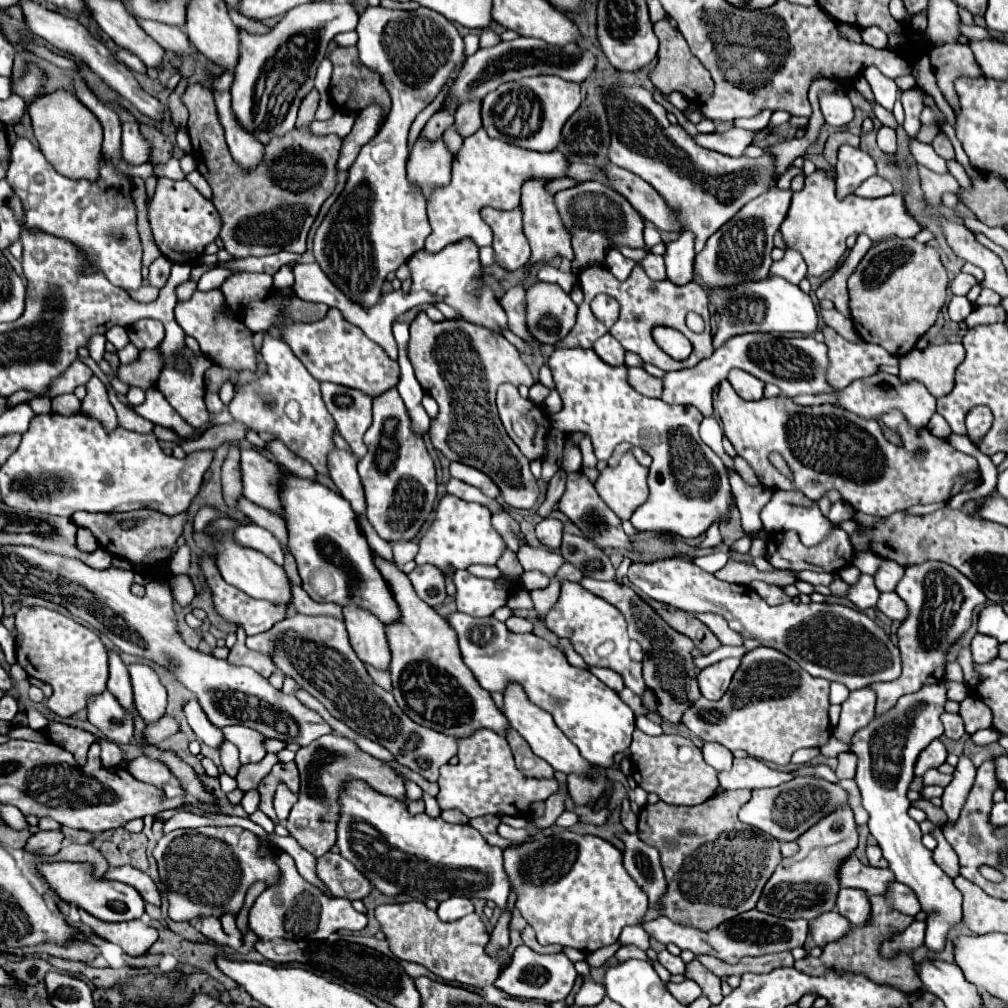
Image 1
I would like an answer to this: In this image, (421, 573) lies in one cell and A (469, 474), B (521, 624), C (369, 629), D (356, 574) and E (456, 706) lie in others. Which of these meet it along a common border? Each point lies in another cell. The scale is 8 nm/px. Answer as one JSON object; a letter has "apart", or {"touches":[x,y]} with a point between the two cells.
{"A":"apart","B":"apart","C":"apart","D":"apart","E":{"touches":[417,594]}}

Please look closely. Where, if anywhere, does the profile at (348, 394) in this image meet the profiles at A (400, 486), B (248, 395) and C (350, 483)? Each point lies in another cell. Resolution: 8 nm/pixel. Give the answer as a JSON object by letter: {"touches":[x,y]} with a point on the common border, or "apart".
{"A":{"touches":[367,429]},"B":{"touches":[326,406]},"C":{"touches":[353,453]}}

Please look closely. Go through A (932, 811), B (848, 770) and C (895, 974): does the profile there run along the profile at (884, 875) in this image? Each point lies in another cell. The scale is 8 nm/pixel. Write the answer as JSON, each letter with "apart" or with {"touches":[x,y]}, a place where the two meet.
{"A":"apart","B":"apart","C":{"touches":[878,894]}}

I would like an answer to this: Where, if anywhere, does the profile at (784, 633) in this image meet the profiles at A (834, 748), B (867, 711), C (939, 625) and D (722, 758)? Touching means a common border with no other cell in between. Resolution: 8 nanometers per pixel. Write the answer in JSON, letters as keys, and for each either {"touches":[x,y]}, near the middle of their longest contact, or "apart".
{"A":"apart","B":{"touches":[859,688]},"C":{"touches":[894,678]},"D":"apart"}

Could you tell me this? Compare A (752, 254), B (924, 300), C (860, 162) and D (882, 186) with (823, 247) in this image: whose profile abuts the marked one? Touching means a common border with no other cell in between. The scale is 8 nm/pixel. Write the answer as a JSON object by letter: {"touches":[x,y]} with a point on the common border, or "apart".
{"A":{"touches":[787,211]},"B":{"touches":[893,237]},"C":{"touches":[836,191]},"D":{"touches":[872,198]}}

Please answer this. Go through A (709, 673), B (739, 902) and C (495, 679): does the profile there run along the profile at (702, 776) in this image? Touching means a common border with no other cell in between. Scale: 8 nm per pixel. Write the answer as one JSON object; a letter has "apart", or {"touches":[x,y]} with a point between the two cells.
{"A":"apart","B":{"touches":[684,805]},"C":{"touches":[632,738]}}

